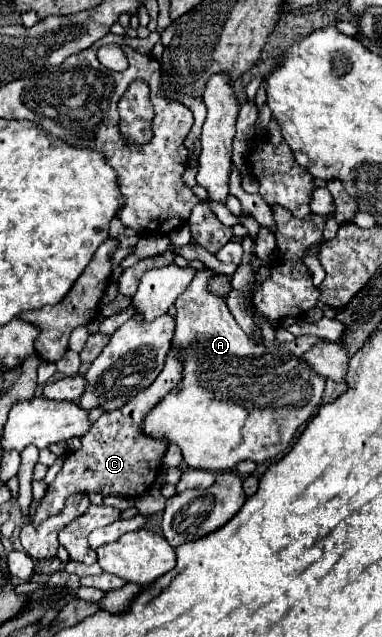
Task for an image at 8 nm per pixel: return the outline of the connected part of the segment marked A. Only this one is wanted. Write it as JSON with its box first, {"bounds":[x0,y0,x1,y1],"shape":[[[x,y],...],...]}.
{"bounds":[143,269,325,471],"shape":[[[209,269],[197,271],[193,283],[175,301],[177,329],[173,345],[179,345],[183,349],[185,379],[177,387],[177,397],[167,395],[145,417],[143,427],[145,433],[157,439],[177,443],[183,451],[185,463],[191,469],[227,471],[247,459],[255,463],[267,463],[283,453],[299,427],[315,413],[315,409],[319,409],[325,389],[325,377],[315,373],[303,357],[297,357],[285,349],[281,351],[277,347],[253,343],[229,313],[227,303],[221,303],[217,295],[209,295],[209,291],[205,291],[205,279],[209,279],[209,275],[215,273]]]}

